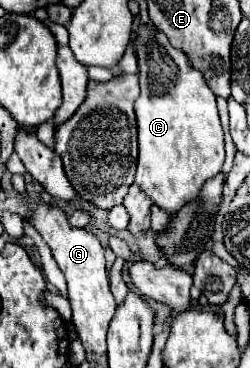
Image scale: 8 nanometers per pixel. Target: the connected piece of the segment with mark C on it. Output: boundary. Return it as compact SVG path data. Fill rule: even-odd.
M140 24L134 40L138 58L140 96L134 104L138 122L138 170L136 184L168 214L176 214L198 196L202 184L216 176L224 164L224 134L218 118L216 96L204 82L204 74L190 66L182 50L174 50L154 24Z

